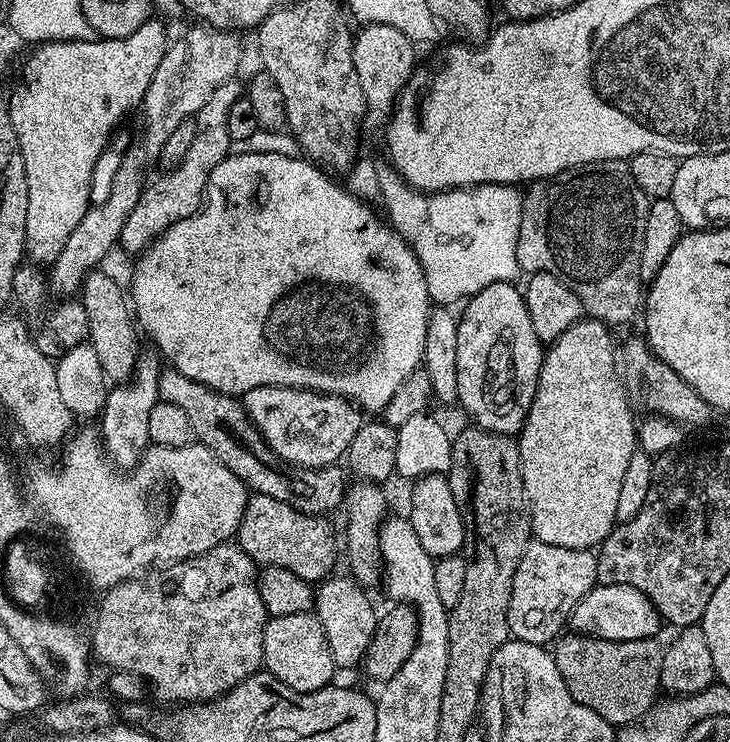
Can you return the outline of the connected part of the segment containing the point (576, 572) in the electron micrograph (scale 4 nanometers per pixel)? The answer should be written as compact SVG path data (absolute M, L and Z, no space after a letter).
M533 539L514 574L508 607L509 633L522 642L551 645L565 631L576 603L596 587L596 558L597 553L586 548L550 546Z

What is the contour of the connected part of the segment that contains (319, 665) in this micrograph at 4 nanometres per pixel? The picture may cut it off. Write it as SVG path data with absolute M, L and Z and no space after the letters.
M312 612L269 618L264 623L262 654L266 671L295 692L316 692L327 688L333 683L332 675L338 672L330 654L330 642L326 642L326 630L322 630L322 622Z

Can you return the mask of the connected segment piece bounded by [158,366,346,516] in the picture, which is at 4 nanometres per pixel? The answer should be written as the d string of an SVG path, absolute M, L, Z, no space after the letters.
M175 366L161 371L158 390L160 400L179 406L188 415L190 426L194 426L196 431L196 440L206 445L255 495L278 498L278 502L286 502L286 506L294 506L294 510L302 510L311 516L328 516L336 507L339 509L343 505L346 483L340 466L327 464L325 468L305 468L302 472L304 480L291 480L286 473L279 472L276 469L278 458L237 397L207 388L202 382L179 372Z

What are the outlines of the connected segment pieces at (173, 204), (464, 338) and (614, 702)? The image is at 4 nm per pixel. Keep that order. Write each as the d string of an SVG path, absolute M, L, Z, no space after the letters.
M233 78L222 82L214 94L195 114L196 133L194 142L188 147L182 162L176 168L169 168L156 181L149 183L138 198L134 210L130 210L130 218L126 218L126 226L122 226L122 234L118 241L119 247L128 252L143 253L151 248L152 244L160 238L174 222L180 222L200 211L205 195L208 191L210 174L218 170L218 166L233 151L234 142L230 138L230 130L226 122L230 119L230 106L242 99L242 84L239 79Z
M494 282L494 286L486 286L486 290L478 290L478 294L469 296L463 305L464 313L461 311L458 316L458 394L456 395L459 407L464 407L472 415L471 423L484 428L487 432L501 432L504 436L515 437L523 428L530 406L536 397L538 386L538 374L544 361L545 349L540 343L538 334L534 334L534 325L530 323L530 310L526 310L524 293L515 283Z
M564 634L555 641L554 655L558 670L570 694L574 694L574 698L582 702L582 706L590 706L594 714L600 714L613 726L627 726L643 720L644 715L657 703L656 692L661 691L660 675L664 648L656 643L655 639L614 642L613 640L597 640L595 636Z

